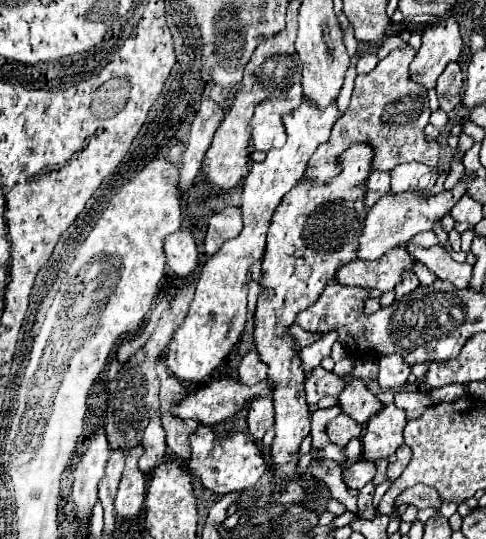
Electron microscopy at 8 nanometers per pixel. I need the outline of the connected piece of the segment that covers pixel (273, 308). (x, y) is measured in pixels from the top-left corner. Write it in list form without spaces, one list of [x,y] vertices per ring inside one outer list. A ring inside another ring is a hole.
[[[353,144],[343,156],[339,158],[341,174],[331,180],[331,184],[311,184],[305,178],[283,198],[281,206],[275,210],[275,216],[271,220],[269,232],[267,232],[267,248],[263,256],[263,278],[261,278],[261,296],[257,300],[255,310],[255,348],[259,352],[259,360],[267,364],[267,380],[271,380],[273,388],[273,402],[275,402],[275,440],[271,444],[271,458],[275,466],[275,484],[279,486],[283,480],[287,480],[299,460],[299,444],[311,430],[311,412],[305,402],[305,372],[299,358],[299,346],[295,344],[295,338],[289,336],[289,326],[295,322],[295,316],[309,308],[323,292],[329,280],[333,280],[335,270],[357,256],[359,246],[359,232],[365,224],[367,206],[363,202],[365,198],[365,178],[371,174],[371,158],[373,148],[369,144]],[[267,290],[273,292],[273,296],[267,294]]]

